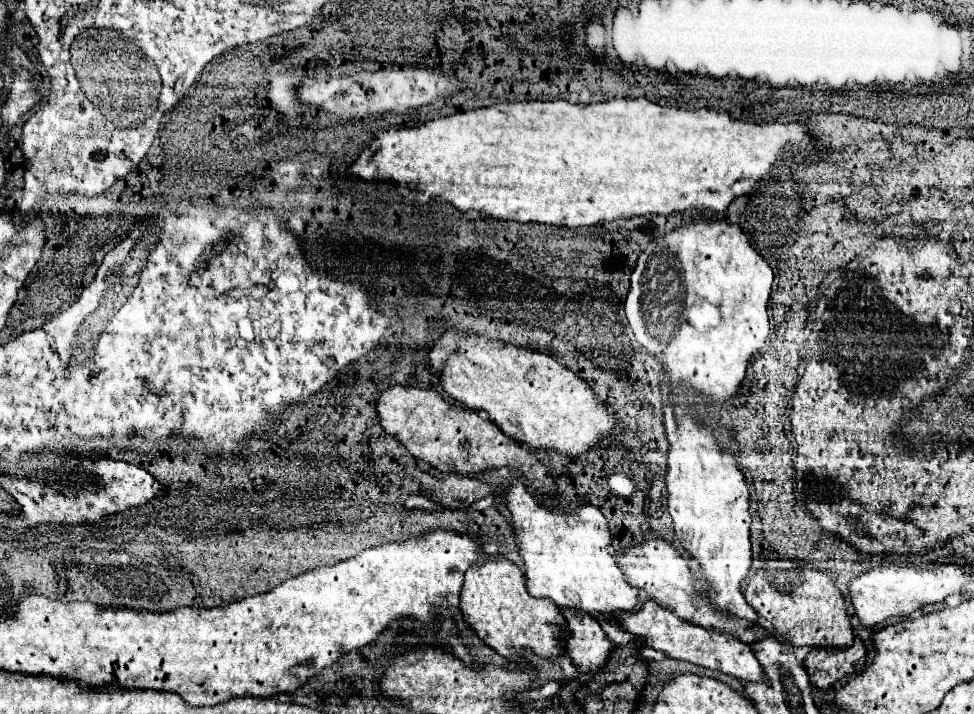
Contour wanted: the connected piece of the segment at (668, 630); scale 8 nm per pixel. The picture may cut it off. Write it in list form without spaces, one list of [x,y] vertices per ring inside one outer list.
[[[647,601],[637,613],[619,613],[617,621],[629,633],[641,637],[647,647],[661,649],[673,659],[683,659],[683,661],[689,661],[689,663],[695,663],[707,669],[715,669],[739,681],[767,681],[767,675],[763,673],[763,667],[759,665],[749,645],[745,645],[743,641],[727,633],[715,633],[703,627],[691,625],[689,621],[683,621],[681,617],[677,617],[671,609],[665,609],[653,601]]]

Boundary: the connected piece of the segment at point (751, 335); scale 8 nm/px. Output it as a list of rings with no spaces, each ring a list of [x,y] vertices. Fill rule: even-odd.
[[[697,221],[679,227],[647,245],[647,249],[639,255],[637,267],[631,275],[631,289],[625,299],[625,313],[639,345],[643,345],[657,357],[671,383],[675,431],[669,439],[665,485],[669,493],[669,513],[675,523],[675,535],[681,545],[699,559],[705,571],[703,579],[711,591],[711,603],[723,613],[731,613],[755,623],[759,617],[755,609],[747,605],[741,593],[741,581],[747,577],[751,567],[749,487],[735,461],[735,453],[719,441],[717,429],[699,421],[695,407],[719,405],[739,395],[741,385],[747,377],[749,361],[765,345],[765,339],[769,335],[767,299],[771,283],[771,267],[751,247],[739,225],[731,225],[727,221]],[[655,323],[681,325],[681,333],[677,337],[655,339]]]

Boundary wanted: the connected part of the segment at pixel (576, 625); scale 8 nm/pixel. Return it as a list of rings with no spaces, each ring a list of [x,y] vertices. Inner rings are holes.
[[[563,609],[567,619],[567,629],[571,629],[571,641],[567,641],[567,655],[575,661],[575,665],[597,671],[605,665],[613,643],[607,639],[607,633],[601,629],[599,621],[587,617],[587,613],[579,613],[573,609]]]

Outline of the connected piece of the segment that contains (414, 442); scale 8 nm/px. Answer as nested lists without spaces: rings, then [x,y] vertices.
[[[401,385],[389,387],[377,399],[377,413],[383,429],[389,435],[395,435],[413,457],[423,459],[439,471],[471,475],[489,469],[511,467],[527,477],[537,477],[537,487],[541,487],[541,491],[549,495],[555,493],[553,475],[531,451],[523,449],[515,439],[507,437],[493,421],[482,419],[477,411],[447,401],[435,391]]]

